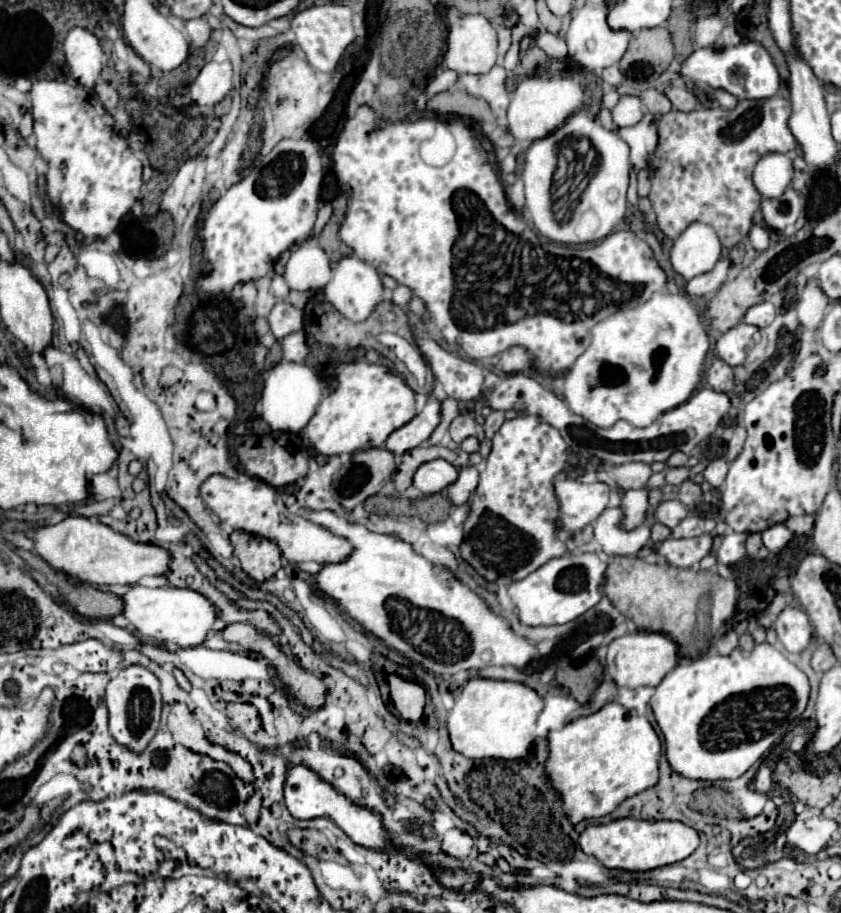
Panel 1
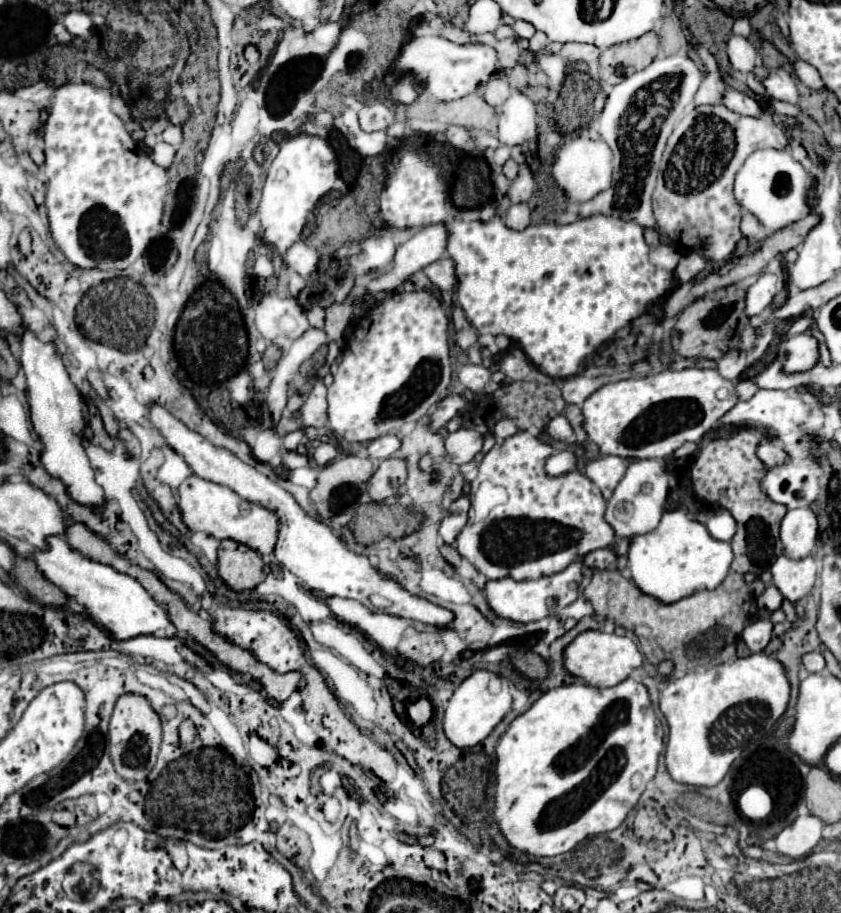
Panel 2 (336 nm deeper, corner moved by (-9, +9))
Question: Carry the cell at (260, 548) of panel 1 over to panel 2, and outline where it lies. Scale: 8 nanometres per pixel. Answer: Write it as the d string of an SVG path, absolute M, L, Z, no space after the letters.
M223 540L219 546L219 576L225 584L229 584L233 590L249 590L261 584L269 574L269 564L263 562L263 558L249 546L235 542L235 540Z

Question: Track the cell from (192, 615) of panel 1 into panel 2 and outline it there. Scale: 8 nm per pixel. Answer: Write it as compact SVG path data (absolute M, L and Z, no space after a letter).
M49 538L47 542L49 550L35 552L35 562L39 570L69 598L75 598L79 604L83 604L85 614L93 622L109 630L113 638L129 640L141 634L155 634L157 630L165 630L171 624L167 608L163 604L157 604L135 578L117 572L107 564L93 562L79 550L73 550L65 538Z

